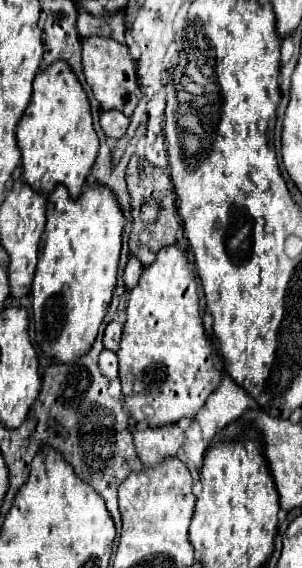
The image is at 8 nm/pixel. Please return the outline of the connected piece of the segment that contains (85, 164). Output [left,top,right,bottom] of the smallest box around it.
[17,61,99,199]

